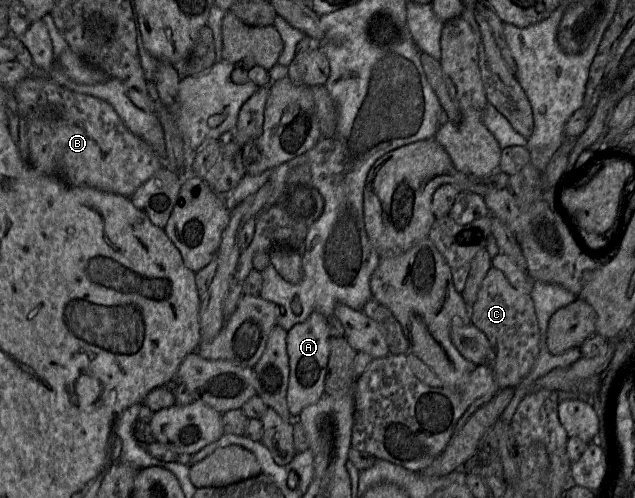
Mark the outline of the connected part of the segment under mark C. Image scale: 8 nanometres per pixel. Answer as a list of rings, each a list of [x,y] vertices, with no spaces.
[[[491,267],[469,312],[470,322],[485,334],[494,351],[494,360],[489,365],[498,389],[516,387],[532,369],[540,349],[540,332],[532,299],[516,290],[500,270]]]

